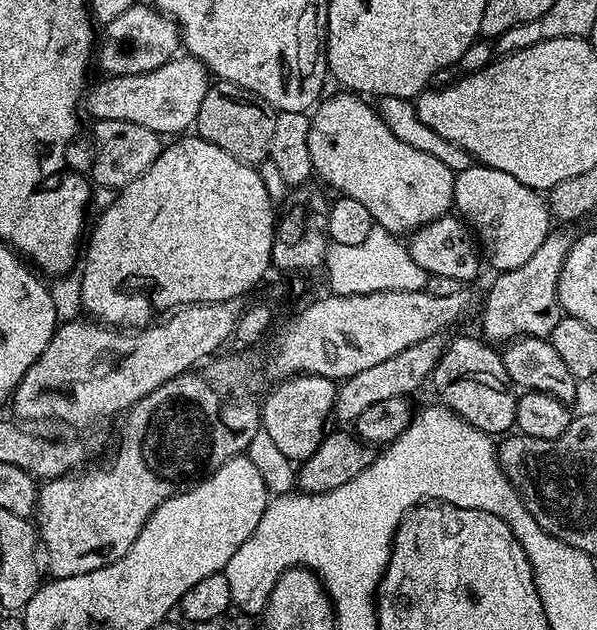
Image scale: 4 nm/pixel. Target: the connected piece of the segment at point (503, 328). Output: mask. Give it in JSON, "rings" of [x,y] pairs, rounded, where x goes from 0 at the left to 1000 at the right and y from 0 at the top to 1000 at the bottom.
{"rings":[[[923,365],[911,384],[905,384],[905,397],[898,397],[878,422],[836,432],[826,440],[827,452],[816,460],[814,484],[807,489],[806,532],[816,541],[853,543],[869,533],[921,535],[925,524],[931,524],[931,511],[938,511],[945,500],[935,476],[935,437],[941,433],[941,417],[951,410],[961,383],[960,373]]]}

